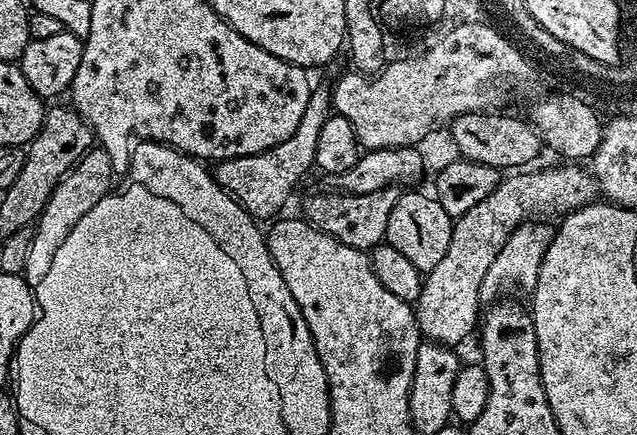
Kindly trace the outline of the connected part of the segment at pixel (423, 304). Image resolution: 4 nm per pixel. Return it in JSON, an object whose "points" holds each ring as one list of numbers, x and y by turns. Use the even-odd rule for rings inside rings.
{"points":[[561,162,558,168,541,168,538,172,529,172,533,170,514,171,512,174,506,175,501,183,497,184,495,190,491,194,487,194,487,198,483,198,483,202,471,206,471,210,467,210,467,214,454,219,447,254,443,254,439,266,435,266,424,277,421,293,415,305,417,327,421,329,421,335,426,341,446,346,458,346,457,344,463,343,472,332,474,335,479,324,479,317,483,312,481,283,487,270,491,270,491,262,495,262,499,250,503,250,507,238,515,229,520,228,526,222,536,221,538,218,549,218,545,216,555,215,554,217,560,218,565,213,573,212,585,204,594,203,599,192,597,181,586,169,584,172,581,168,584,167,573,162]]}

